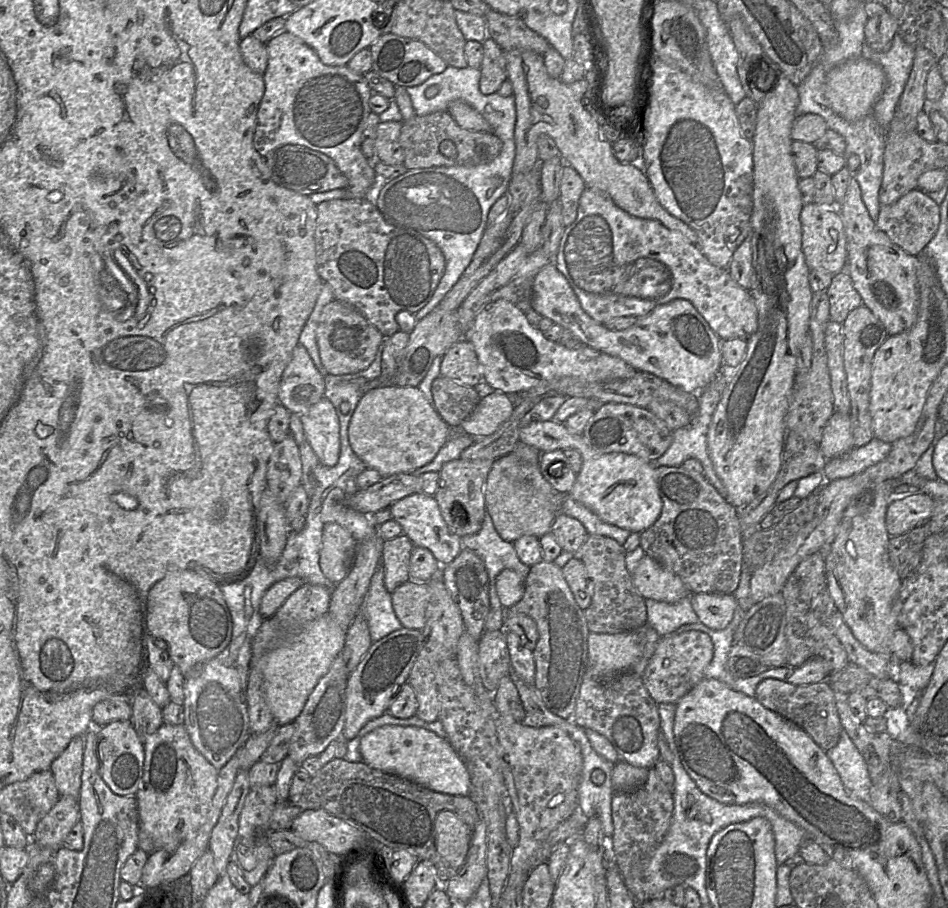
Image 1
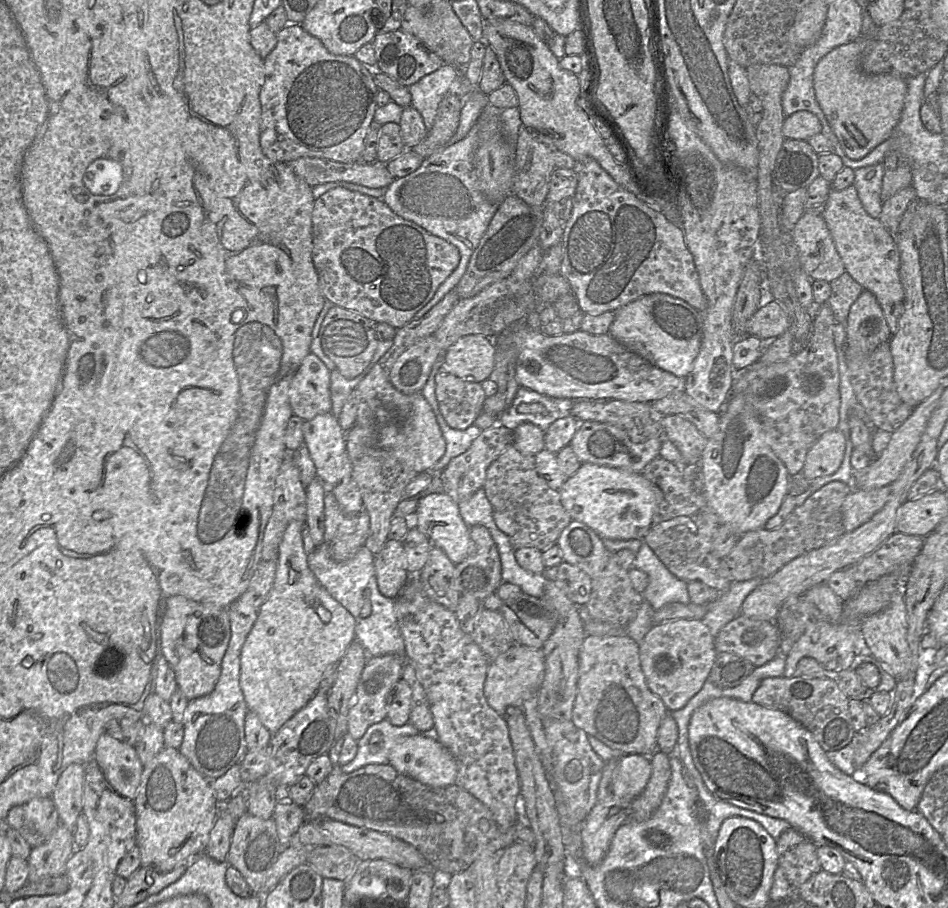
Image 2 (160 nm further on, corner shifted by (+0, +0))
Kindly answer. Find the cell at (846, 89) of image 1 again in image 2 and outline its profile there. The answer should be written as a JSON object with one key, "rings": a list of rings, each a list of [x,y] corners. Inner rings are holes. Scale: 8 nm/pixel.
{"rings":[[[865,38],[841,45],[823,57],[814,71],[814,90],[819,106],[844,152],[860,160],[888,139],[897,126],[907,93],[906,80],[890,73],[867,74],[860,66]]]}

